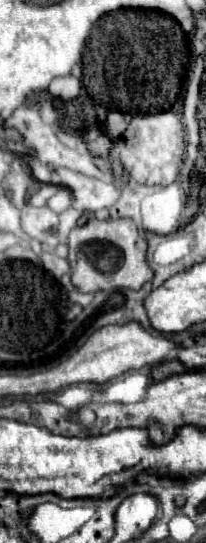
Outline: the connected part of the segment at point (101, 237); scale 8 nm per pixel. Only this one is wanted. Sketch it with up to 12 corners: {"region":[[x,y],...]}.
{"region":[[90,219],[70,231],[80,293],[142,289],[148,243],[132,219]]}

